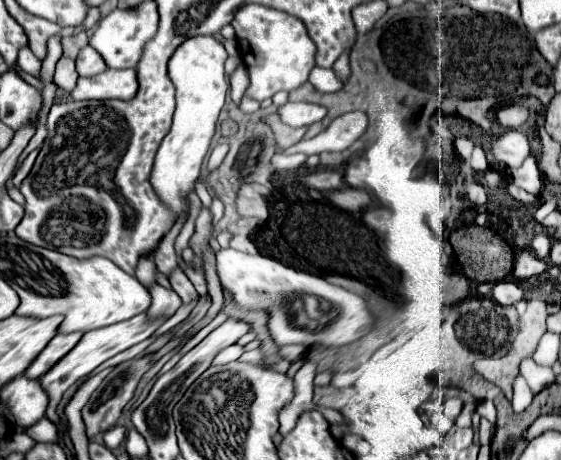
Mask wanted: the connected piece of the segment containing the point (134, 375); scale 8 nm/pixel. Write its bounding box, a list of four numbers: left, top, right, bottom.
[81,357,151,439]

